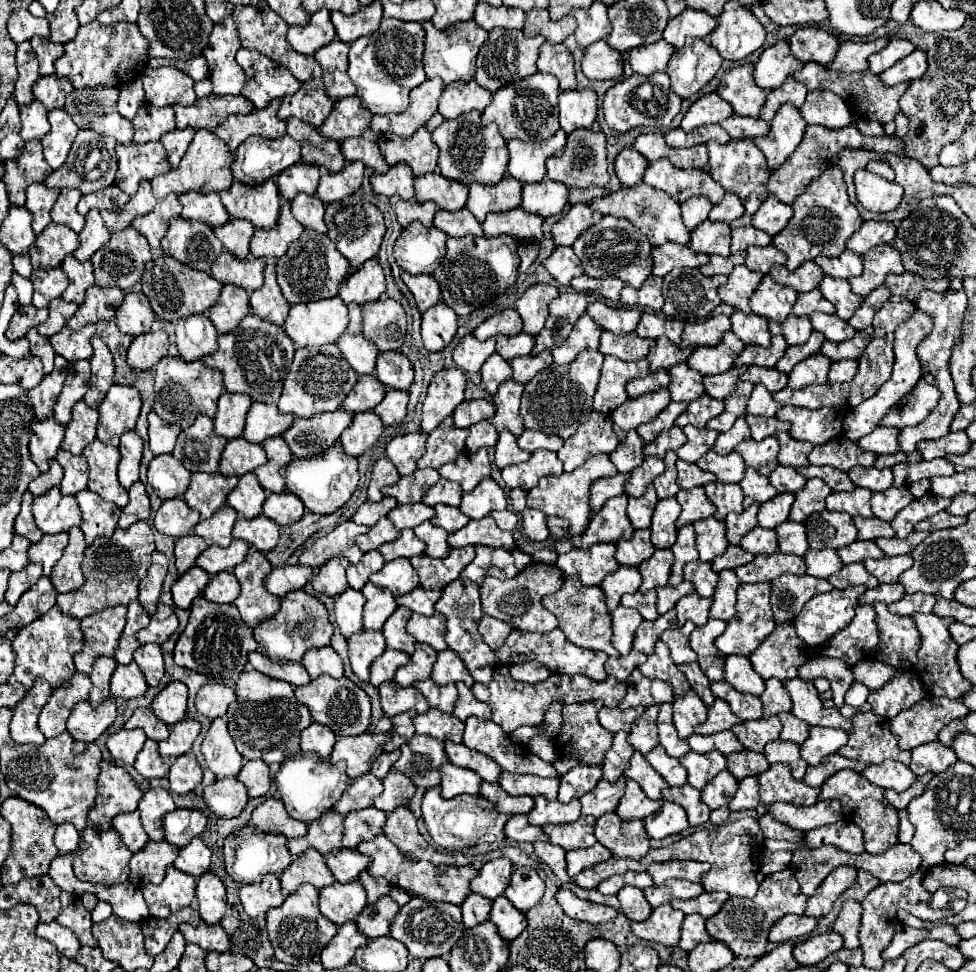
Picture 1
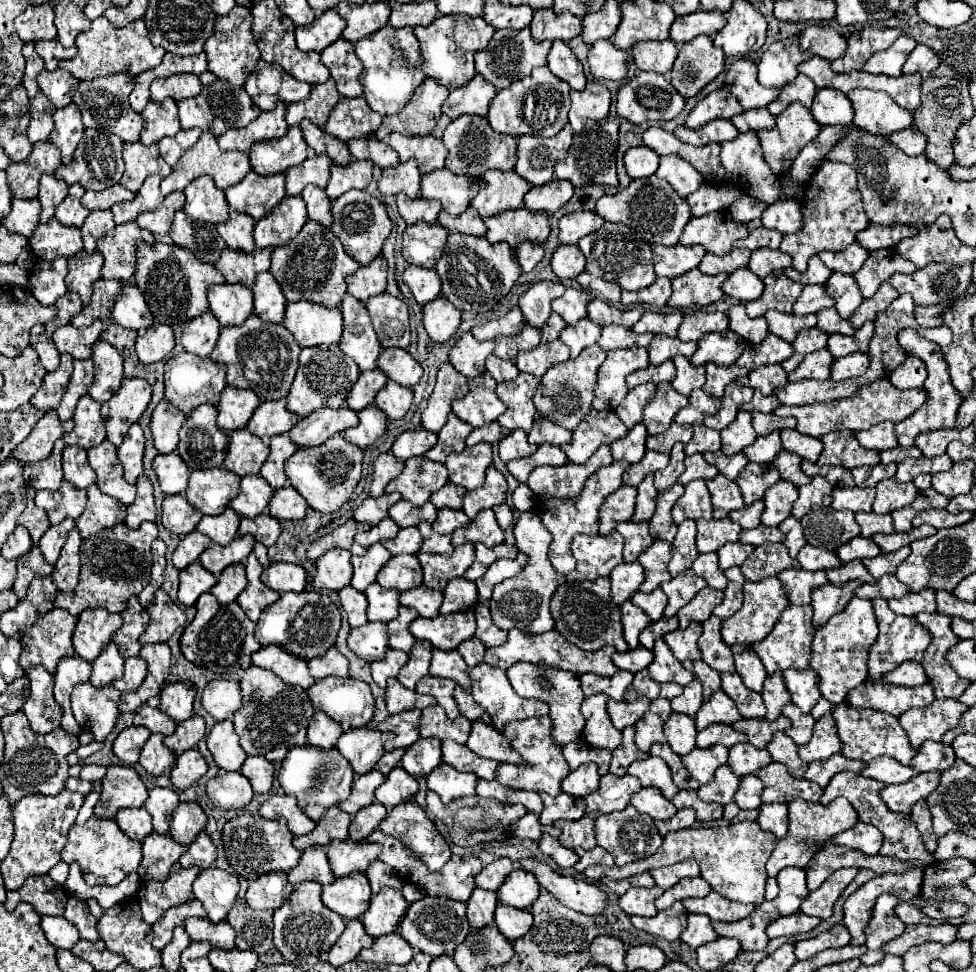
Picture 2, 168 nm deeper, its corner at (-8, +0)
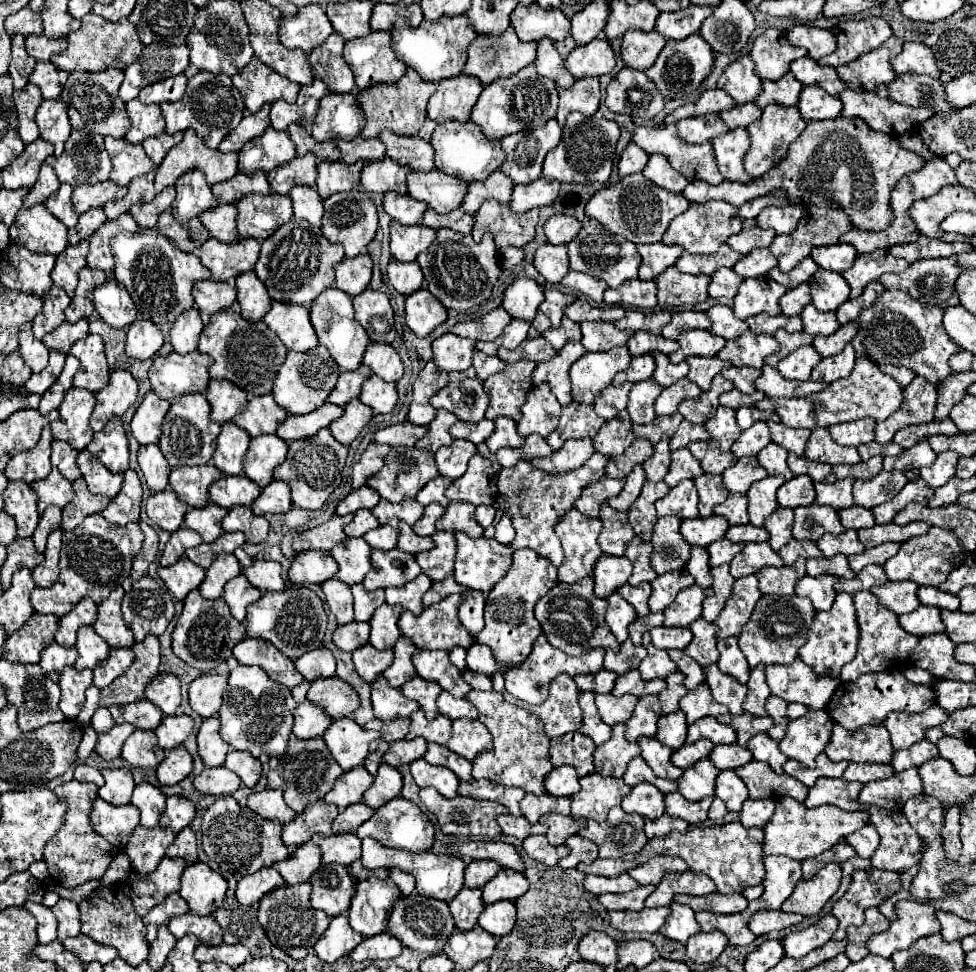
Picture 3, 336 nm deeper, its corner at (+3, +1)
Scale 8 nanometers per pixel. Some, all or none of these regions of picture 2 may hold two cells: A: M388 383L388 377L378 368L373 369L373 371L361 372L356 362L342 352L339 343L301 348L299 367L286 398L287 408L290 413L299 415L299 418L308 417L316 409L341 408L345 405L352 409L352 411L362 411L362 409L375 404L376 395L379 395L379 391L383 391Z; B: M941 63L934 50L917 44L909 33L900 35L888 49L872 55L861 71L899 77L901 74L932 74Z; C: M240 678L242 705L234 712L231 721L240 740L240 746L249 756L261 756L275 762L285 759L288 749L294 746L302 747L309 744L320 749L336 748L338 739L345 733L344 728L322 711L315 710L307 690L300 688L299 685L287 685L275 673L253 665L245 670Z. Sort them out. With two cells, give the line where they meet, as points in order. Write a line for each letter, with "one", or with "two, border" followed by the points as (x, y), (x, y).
A: two, border (360, 371), (347, 394), (346, 404)
B: two, border (917, 44), (907, 55), (901, 66), (903, 73)
C: two, border (315, 710), (307, 724), (307, 743)

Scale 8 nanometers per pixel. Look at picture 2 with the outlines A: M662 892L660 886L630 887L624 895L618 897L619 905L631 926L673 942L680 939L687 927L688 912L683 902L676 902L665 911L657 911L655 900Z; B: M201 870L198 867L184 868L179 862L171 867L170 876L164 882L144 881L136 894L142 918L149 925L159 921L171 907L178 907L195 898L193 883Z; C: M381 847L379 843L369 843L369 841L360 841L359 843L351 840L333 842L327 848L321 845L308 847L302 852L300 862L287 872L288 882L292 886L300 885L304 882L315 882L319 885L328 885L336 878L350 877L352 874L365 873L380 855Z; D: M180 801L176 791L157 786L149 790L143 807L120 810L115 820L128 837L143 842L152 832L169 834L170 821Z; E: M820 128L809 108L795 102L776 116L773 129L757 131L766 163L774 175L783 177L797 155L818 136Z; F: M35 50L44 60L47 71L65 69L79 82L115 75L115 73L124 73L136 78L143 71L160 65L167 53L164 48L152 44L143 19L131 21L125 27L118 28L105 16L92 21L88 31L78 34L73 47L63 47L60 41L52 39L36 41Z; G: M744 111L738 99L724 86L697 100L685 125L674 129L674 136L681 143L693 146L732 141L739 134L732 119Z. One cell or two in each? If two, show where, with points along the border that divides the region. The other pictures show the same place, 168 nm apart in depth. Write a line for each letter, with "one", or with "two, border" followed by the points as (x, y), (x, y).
A: two, border (657, 911), (652, 916), (633, 915), (630, 919)
B: one
C: two, border (327, 848), (327, 860), (336, 877)
D: two, border (143, 805), (143, 808), (151, 817), (150, 821), (154, 831)
E: one
F: two, border (75, 45), (76, 52), (71, 57), (63, 59), (58, 64), (59, 67)
G: two, border (731, 120), (712, 119), (697, 128), (690, 128), (684, 125)

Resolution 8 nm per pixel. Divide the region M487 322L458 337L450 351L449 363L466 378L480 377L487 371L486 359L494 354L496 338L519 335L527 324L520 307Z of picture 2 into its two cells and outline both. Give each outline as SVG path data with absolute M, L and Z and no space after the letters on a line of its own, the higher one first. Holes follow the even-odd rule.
M520 307L510 309L510 311L508 311L504 317L500 317L500 319L494 319L494 321L488 319L487 322L488 323L484 323L484 325L474 326L474 328L471 329L471 333L476 340L484 342L496 340L496 338L503 336L519 335L527 324Z
M471 332L457 338L450 351L450 362L466 378L480 377L486 372L486 359L494 354L496 340L478 341Z

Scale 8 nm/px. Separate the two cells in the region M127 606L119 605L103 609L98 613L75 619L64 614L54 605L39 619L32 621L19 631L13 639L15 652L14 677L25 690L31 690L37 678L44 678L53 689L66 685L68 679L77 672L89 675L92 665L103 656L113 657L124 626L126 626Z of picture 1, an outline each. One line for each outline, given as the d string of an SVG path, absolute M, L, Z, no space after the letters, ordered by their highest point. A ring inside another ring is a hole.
M54 605L39 619L32 621L19 631L13 639L15 652L14 677L20 681L25 690L31 690L37 678L44 678L53 689L66 685L72 675L77 674L74 664L75 654L82 650L84 636L80 620L64 614L60 607Z
M119 605L103 609L80 620L84 645L75 654L74 664L77 672L89 675L92 665L103 656L113 657L124 626L126 626L127 606Z

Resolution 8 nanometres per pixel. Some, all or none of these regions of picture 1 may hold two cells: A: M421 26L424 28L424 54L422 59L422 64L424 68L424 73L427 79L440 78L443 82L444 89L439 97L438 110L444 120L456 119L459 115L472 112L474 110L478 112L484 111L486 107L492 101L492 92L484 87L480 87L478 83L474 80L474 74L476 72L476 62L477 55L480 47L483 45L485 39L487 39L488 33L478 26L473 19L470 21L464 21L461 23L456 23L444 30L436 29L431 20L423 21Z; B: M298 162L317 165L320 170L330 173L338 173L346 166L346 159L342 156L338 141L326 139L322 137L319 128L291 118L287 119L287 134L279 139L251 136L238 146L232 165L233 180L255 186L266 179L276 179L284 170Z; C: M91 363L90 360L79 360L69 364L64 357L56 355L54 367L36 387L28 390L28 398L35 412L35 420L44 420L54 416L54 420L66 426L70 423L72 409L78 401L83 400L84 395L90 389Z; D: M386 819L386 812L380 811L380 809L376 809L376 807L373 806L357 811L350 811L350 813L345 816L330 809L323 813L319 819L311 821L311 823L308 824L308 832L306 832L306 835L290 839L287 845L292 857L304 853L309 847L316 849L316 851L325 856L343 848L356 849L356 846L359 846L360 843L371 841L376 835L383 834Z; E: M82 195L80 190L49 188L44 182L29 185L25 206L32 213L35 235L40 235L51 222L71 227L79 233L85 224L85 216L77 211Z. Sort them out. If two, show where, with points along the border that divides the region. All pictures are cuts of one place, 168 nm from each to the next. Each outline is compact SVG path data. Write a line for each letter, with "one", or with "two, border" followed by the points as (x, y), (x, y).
A: two, border (473, 79), (456, 81), (444, 86)
B: two, border (286, 134), (289, 134), (299, 143), (301, 161)
C: two, border (69, 364), (63, 385), (52, 407), (53, 415)
D: two, border (344, 816), (341, 841), (343, 847)
E: two, border (60, 190), (49, 210), (51, 221)

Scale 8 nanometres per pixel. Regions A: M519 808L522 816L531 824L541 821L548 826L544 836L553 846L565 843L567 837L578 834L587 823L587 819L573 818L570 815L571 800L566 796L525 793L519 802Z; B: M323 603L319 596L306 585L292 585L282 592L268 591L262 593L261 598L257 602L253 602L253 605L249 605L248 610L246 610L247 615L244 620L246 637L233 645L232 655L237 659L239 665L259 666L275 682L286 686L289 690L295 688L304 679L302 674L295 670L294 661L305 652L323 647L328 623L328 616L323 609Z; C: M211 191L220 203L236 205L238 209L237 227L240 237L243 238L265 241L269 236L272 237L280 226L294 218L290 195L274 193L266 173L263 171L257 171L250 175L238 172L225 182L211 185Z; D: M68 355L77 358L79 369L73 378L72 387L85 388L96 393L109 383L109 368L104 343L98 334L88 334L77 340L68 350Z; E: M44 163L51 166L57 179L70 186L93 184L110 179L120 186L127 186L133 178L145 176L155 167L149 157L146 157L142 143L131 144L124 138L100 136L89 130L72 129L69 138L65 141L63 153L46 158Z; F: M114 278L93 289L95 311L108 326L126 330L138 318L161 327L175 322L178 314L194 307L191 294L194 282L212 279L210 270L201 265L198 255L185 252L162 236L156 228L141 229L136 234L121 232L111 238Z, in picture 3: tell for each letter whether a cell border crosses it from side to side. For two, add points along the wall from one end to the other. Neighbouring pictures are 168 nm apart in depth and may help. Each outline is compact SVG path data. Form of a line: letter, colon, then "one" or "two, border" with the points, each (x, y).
A: two, border (569, 815), (552, 812), (545, 814), (540, 820)
B: two, border (246, 637), (268, 639), (293, 661)
C: two, border (272, 192), (266, 194), (247, 193), (236, 204)
D: one
E: two, border (104, 137), (104, 150), (111, 164), (110, 178)
F: two, border (114, 278), (126, 289), (138, 315)

